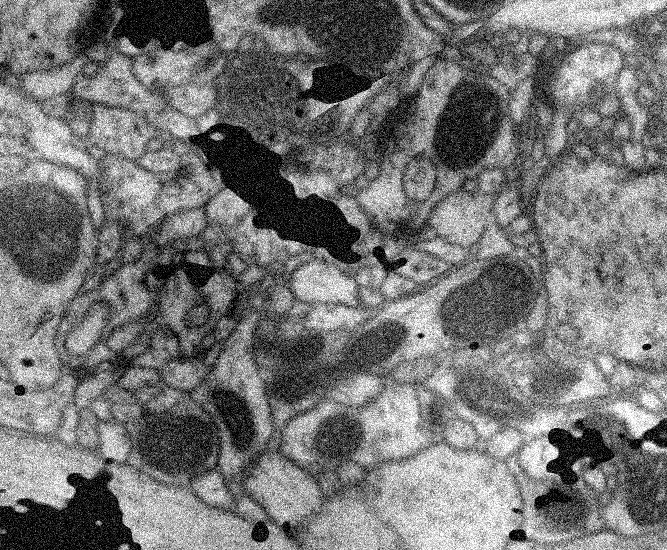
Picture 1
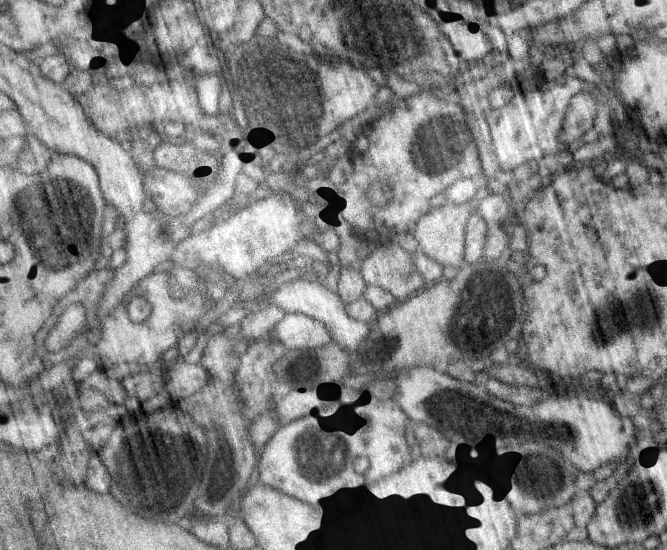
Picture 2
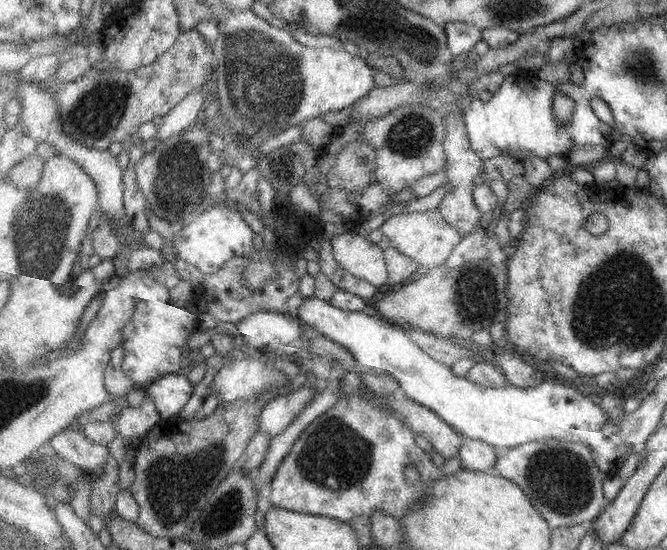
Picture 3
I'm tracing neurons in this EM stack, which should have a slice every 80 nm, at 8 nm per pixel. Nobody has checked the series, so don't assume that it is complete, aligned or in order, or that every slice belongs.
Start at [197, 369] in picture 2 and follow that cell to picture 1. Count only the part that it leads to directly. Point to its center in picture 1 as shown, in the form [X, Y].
[186, 374]

